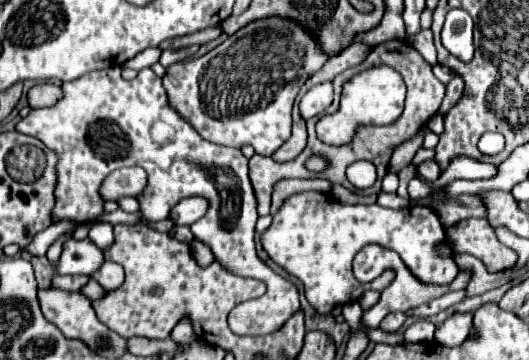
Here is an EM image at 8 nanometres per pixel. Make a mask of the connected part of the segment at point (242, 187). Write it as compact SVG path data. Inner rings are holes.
M109 67L109 69L99 69L99 71L91 71L89 75L83 75L77 81L69 81L63 83L63 99L59 99L59 103L55 103L53 107L43 107L43 109L33 109L25 119L21 119L17 123L17 131L25 133L25 135L33 135L37 139L41 139L49 149L57 151L59 163L57 163L57 191L55 191L55 211L53 211L53 221L57 219L77 219L77 221L97 221L105 209L103 209L103 199L99 195L99 187L103 183L103 179L121 167L131 167L131 165L139 165L147 171L147 187L145 191L137 197L139 205L141 205L141 213L145 219L149 219L151 223L167 219L169 211L185 197L189 195L203 195L205 199L209 199L209 211L203 219L199 219L195 225L191 225L191 231L197 239L201 239L203 243L207 243L213 251L213 255L233 273L237 275L245 275L245 277L253 277L253 279L261 279L267 285L267 293L259 299L247 301L237 305L231 315L229 315L229 327L233 333L237 335L267 335L277 331L277 327L281 327L281 323L285 323L285 319L289 319L289 315L293 315L293 311L299 309L299 289L283 279L281 275L277 275L265 261L259 259L257 249L255 249L255 221L257 221L257 199L253 193L253 185L249 179L249 159L241 153L241 149L233 149L233 147L223 147L223 145L213 145L209 141L205 141L203 137L199 137L193 127L189 127L189 123L183 123L185 119L181 119L181 115L177 115L177 111L173 111L169 107L169 101L165 99L165 89L161 85L161 79L151 71L151 69L143 69L139 71L137 79L133 81L125 81L121 77L121 69L119 67ZM155 121L165 121L171 123L177 131L175 143L171 145L157 145L151 139L151 125Z

